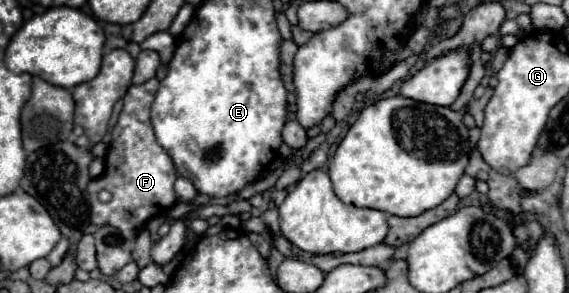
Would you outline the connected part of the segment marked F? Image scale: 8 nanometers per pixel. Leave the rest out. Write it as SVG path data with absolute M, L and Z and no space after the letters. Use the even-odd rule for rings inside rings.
M152 78L140 86L132 84L124 96L124 108L118 116L118 122L112 130L112 142L106 154L106 170L100 178L94 178L88 184L88 198L92 206L92 224L96 226L116 226L124 238L134 240L142 224L150 218L164 214L176 202L174 180L178 178L172 158L156 142L152 122L150 122L150 104L158 92L158 78ZM98 192L112 192L110 202L100 202Z

